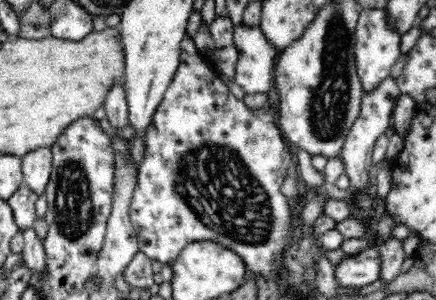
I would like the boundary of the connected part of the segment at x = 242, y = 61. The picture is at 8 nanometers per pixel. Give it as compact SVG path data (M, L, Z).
M239 23L233 27L233 46L237 48L236 74L234 81L247 93L265 93L273 87L274 67L278 58L275 46L271 45L263 35L259 26Z

